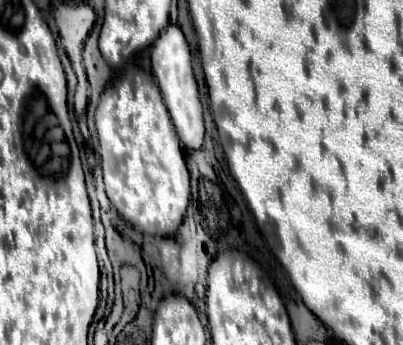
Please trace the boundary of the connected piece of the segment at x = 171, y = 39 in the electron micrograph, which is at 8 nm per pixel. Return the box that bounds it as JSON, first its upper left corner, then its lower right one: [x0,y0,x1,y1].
[151,24,205,150]

